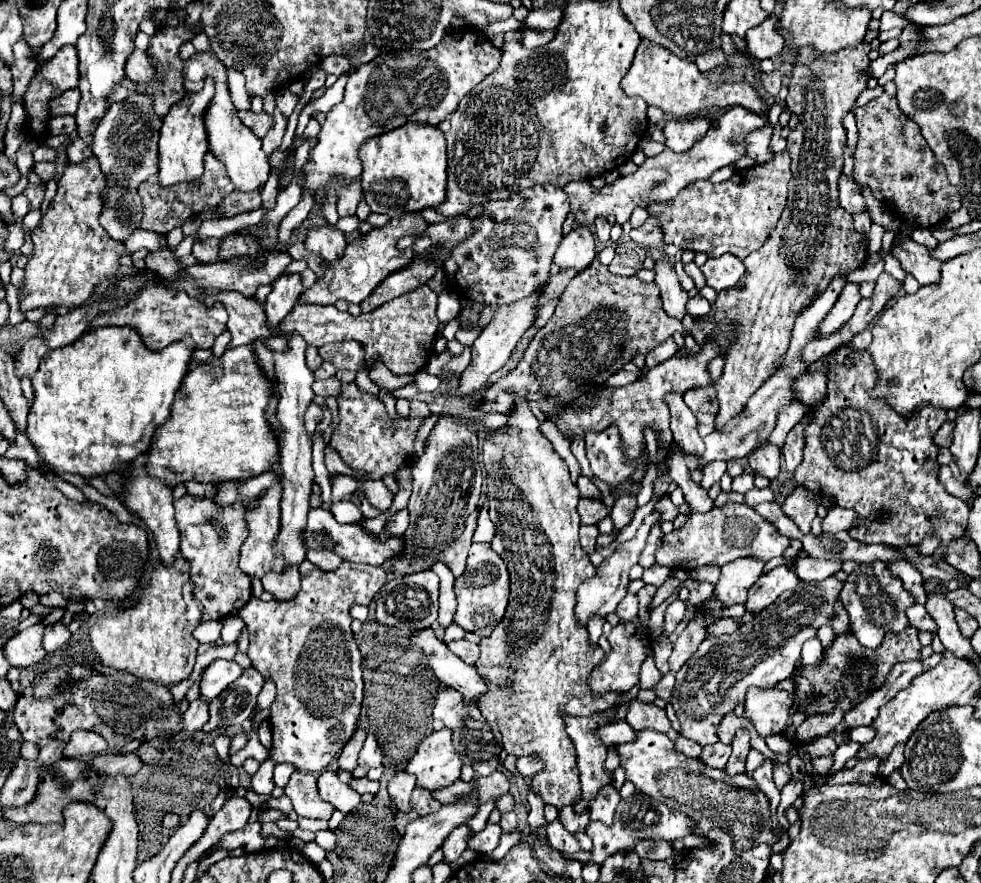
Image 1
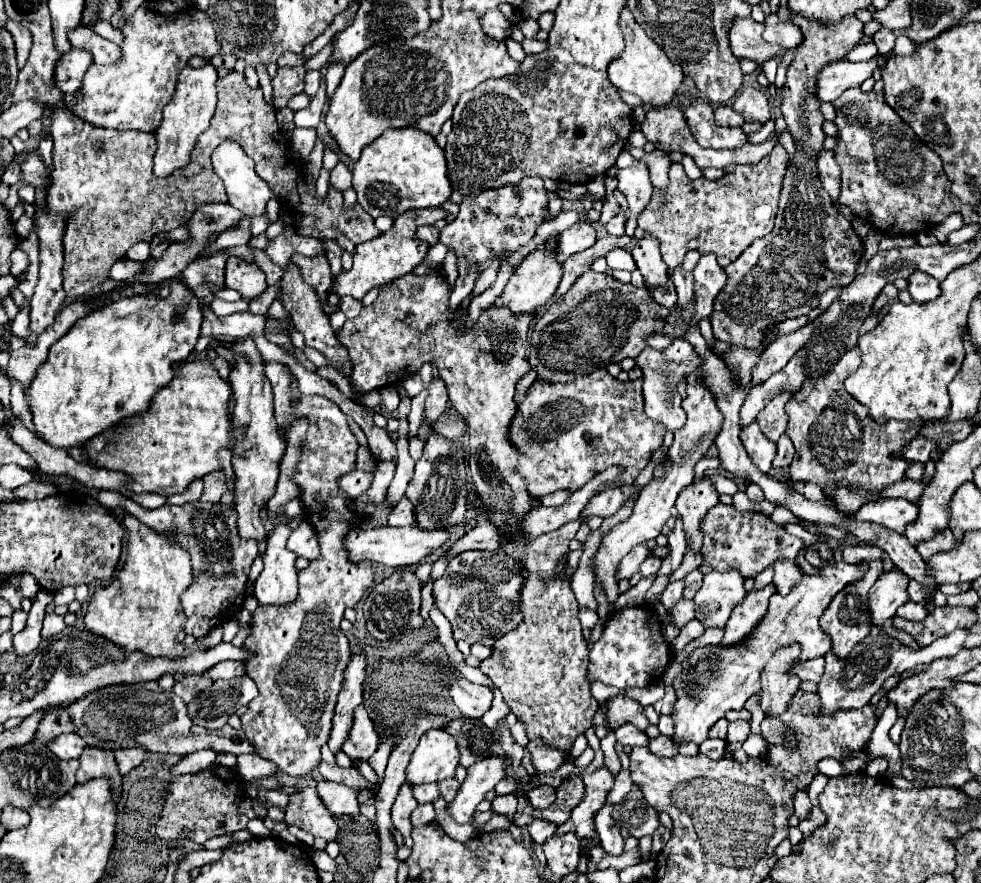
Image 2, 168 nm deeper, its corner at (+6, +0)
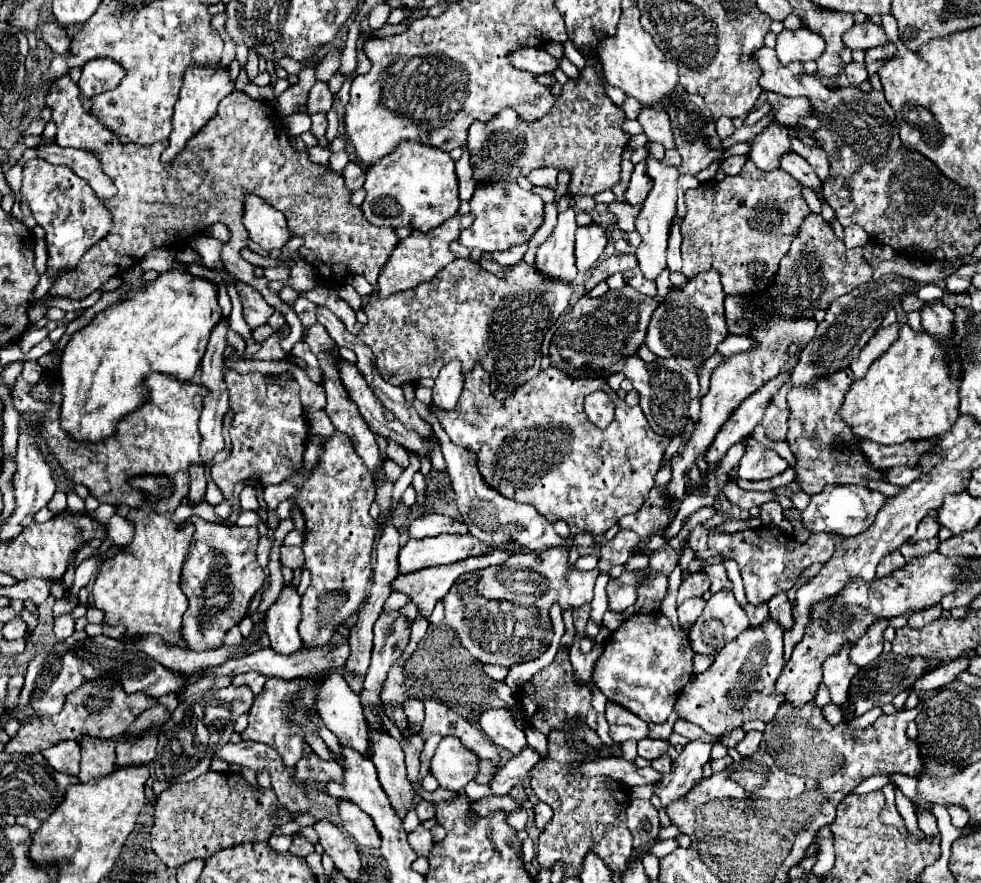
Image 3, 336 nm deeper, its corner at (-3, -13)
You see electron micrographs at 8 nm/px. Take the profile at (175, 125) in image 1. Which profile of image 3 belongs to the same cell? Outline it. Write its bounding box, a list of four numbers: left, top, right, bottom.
[162,65,234,169]

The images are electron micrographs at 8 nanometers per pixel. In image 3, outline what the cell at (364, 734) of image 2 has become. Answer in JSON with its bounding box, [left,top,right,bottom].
[318,673,370,755]

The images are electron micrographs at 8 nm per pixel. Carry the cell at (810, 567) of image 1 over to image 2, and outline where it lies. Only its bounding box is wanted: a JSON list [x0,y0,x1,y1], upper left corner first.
[773,560,803,594]

